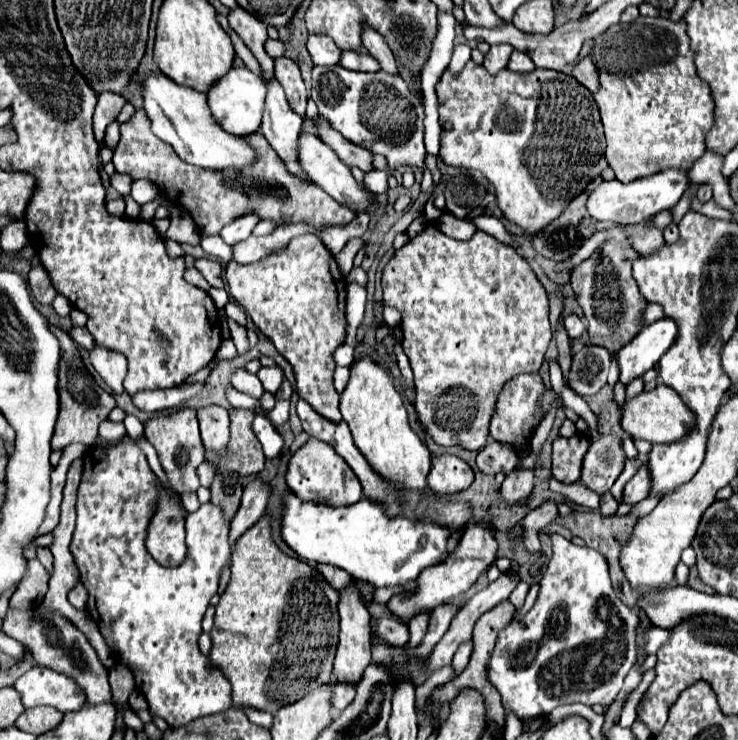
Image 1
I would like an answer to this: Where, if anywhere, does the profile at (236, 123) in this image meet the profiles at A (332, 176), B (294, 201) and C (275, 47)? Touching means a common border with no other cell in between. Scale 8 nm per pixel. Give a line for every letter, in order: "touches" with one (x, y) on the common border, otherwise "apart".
A: apart
B: touches (250, 133)
C: apart

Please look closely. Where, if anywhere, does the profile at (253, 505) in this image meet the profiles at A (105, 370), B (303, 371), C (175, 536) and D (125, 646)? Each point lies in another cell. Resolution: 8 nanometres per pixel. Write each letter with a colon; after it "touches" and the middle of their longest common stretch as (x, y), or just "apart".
A: apart
B: apart
C: apart
D: touches (228, 535)

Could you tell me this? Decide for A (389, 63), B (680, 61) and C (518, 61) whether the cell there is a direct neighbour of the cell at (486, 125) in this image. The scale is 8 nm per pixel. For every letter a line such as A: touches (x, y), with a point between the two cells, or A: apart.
A: apart
B: touches (603, 128)
C: touches (519, 72)

